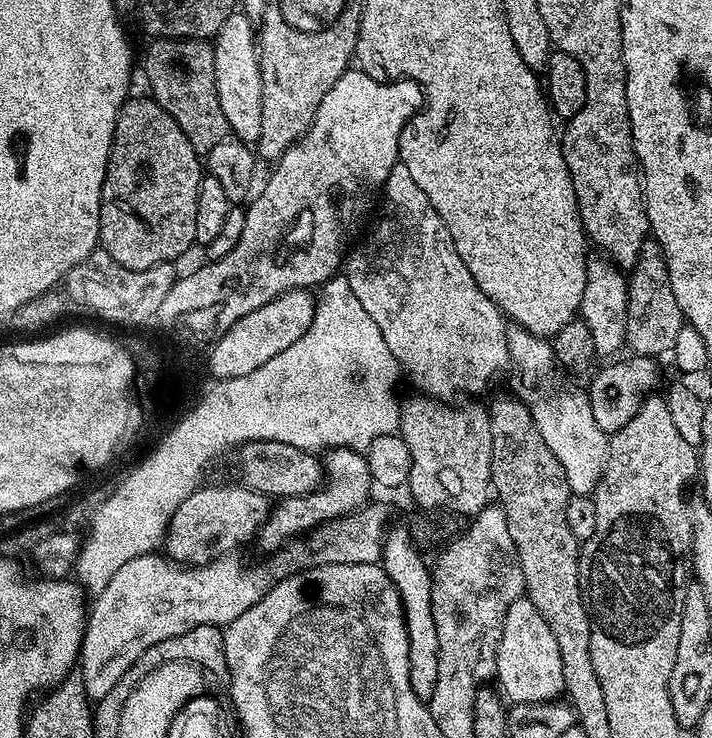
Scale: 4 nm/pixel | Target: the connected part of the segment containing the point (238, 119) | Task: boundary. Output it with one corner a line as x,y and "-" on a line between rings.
234,10
222,22
222,30
214,37
214,78
218,86
218,102
226,114
229,133
243,144
252,146
262,134
262,78
258,32
254,22
243,11

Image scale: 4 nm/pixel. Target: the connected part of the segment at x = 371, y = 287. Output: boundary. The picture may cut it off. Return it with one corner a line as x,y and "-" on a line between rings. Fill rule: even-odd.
397,163
394,170
390,170
390,174
386,178
382,189
382,201
384,200
384,213
380,216
380,221
376,224
376,229
372,232
372,237
365,242
361,248
356,248
347,253
346,259
342,264
342,275
347,280
350,289
354,292
358,302
362,302
362,310
366,310
366,314
370,314
370,318
374,318
378,330
382,330
382,338
386,338
386,346
390,346
390,354
394,354
394,358
400,363
401,369
417,384
419,391
425,396
430,396
434,400
441,402
455,401
455,396
459,392
465,392
468,398
476,398
479,392
484,392
492,384
492,379
499,374
505,367
509,367
508,358
508,329
505,317
499,308
496,307
490,298
486,298
486,294
482,294
482,290
478,290
478,286
474,282
474,278
470,274
470,270
466,270
466,262
462,262
462,258
458,254
458,250
454,250
454,242
450,238
450,230
442,222
442,218
438,214
438,210
434,210
430,206
430,198
426,198
426,194
418,187
418,182
414,182
414,178
410,175
410,170
406,170
406,166

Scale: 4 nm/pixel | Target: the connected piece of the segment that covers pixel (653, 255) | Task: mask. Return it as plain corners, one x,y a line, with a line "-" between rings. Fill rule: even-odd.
649,238
644,241
638,254
636,264
630,270
628,281
628,309
626,310
626,344
635,355
653,358
667,357
671,353
674,341
678,339
678,330
686,327
686,321
678,302
674,298
674,290
670,286
670,274
666,270
666,262
659,244

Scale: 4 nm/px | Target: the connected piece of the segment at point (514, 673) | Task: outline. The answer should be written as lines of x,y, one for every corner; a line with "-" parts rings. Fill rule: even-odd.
526,598
514,601
510,610
506,610
502,638
498,642
495,679
500,680
499,691
512,704
546,702
565,695
558,642
550,631
550,626
546,626
546,618
538,614
538,606

